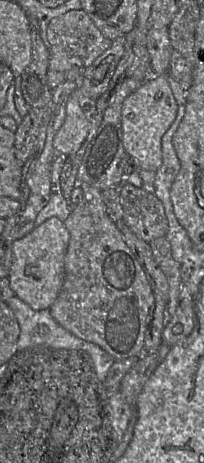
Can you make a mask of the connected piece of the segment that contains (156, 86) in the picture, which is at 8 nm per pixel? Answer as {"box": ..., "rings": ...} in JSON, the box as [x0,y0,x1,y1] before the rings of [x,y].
{"box":[122,75,178,172],"rings":[[[150,75],[122,105],[124,149],[137,161],[141,170],[156,172],[161,166],[162,137],[177,116],[178,104],[172,93],[168,75]]]}

